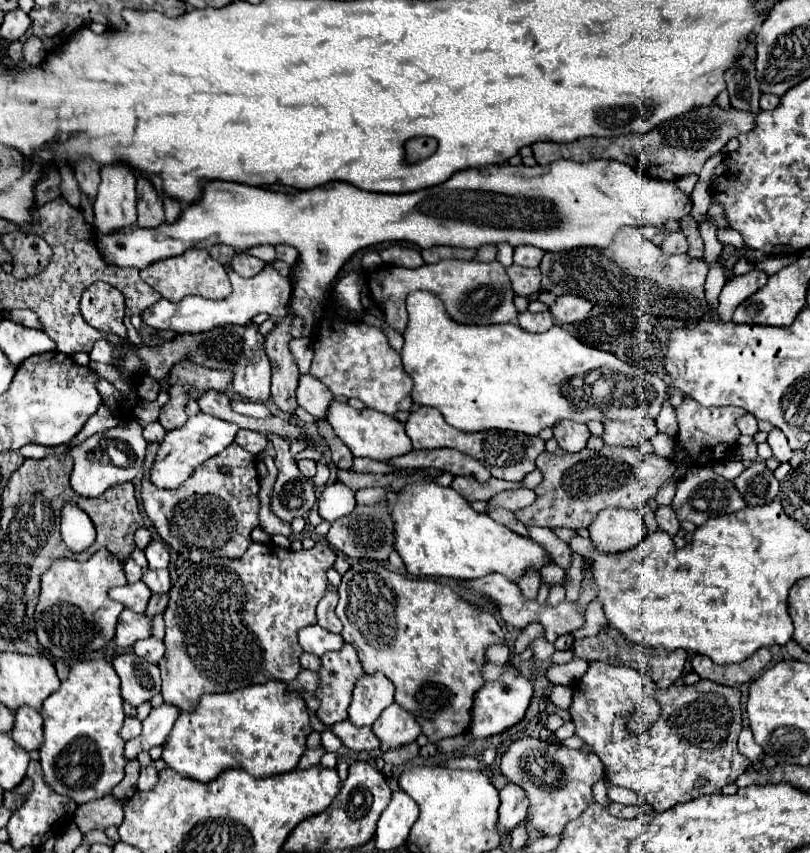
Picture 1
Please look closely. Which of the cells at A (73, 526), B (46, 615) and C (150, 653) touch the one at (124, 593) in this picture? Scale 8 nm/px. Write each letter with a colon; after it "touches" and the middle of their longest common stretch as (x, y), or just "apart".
A: apart
B: touches (114, 599)
C: apart

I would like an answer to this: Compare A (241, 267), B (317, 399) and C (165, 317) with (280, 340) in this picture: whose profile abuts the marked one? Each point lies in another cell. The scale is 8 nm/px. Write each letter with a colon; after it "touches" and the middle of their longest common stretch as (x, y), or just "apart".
A: apart
B: touches (295, 391)
C: touches (284, 317)

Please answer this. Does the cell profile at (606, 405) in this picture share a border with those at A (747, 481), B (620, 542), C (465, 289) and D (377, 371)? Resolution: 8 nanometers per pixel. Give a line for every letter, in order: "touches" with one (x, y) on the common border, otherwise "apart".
A: apart
B: apart
C: touches (445, 312)
D: touches (410, 378)

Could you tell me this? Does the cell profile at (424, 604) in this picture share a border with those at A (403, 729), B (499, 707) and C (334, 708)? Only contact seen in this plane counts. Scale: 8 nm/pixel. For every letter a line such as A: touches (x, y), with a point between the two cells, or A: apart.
A: touches (409, 713)
B: touches (473, 704)
C: touches (357, 656)

